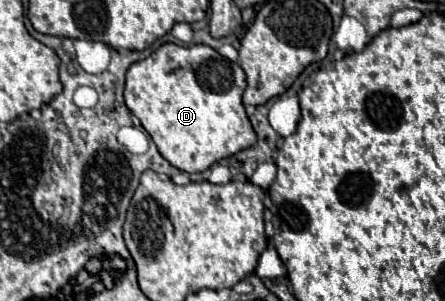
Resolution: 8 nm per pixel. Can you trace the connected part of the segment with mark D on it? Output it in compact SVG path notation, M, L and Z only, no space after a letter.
M169 42L169 44L163 44L161 48L157 48L149 58L145 58L145 60L141 60L141 62L135 62L135 64L127 70L125 104L127 104L127 108L141 120L143 128L151 134L151 138L153 138L153 142L157 144L157 150L161 152L161 156L163 156L165 160L169 160L175 168L179 168L179 170L191 174L191 172L203 172L203 170L207 170L209 166L213 166L215 162L219 162L219 160L223 160L223 158L229 158L229 156L233 156L233 154L237 154L237 152L241 152L241 150L245 150L245 148L249 148L249 146L253 146L253 144L257 142L257 134L255 134L255 130L253 130L253 126L251 126L251 122L249 122L249 118L247 118L247 114L245 114L243 102L241 102L243 90L245 90L245 72L241 70L241 66L239 66L237 62L229 62L229 60L223 58L217 50L213 50L211 46L205 46L205 44L195 44L195 46L185 48L185 46L177 46L177 44L171 44L171 42Z

